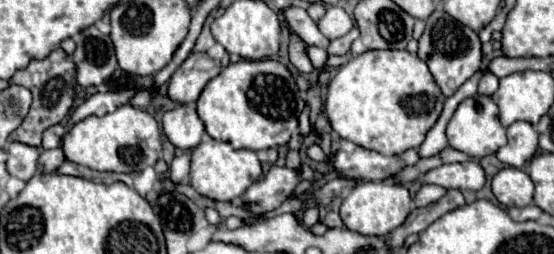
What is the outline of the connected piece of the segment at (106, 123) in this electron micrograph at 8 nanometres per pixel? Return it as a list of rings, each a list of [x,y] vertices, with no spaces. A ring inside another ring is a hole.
[[[124,104],[112,114],[88,116],[76,122],[62,136],[62,150],[66,160],[98,172],[142,172],[158,162],[162,154],[162,136],[158,122],[146,110]]]

